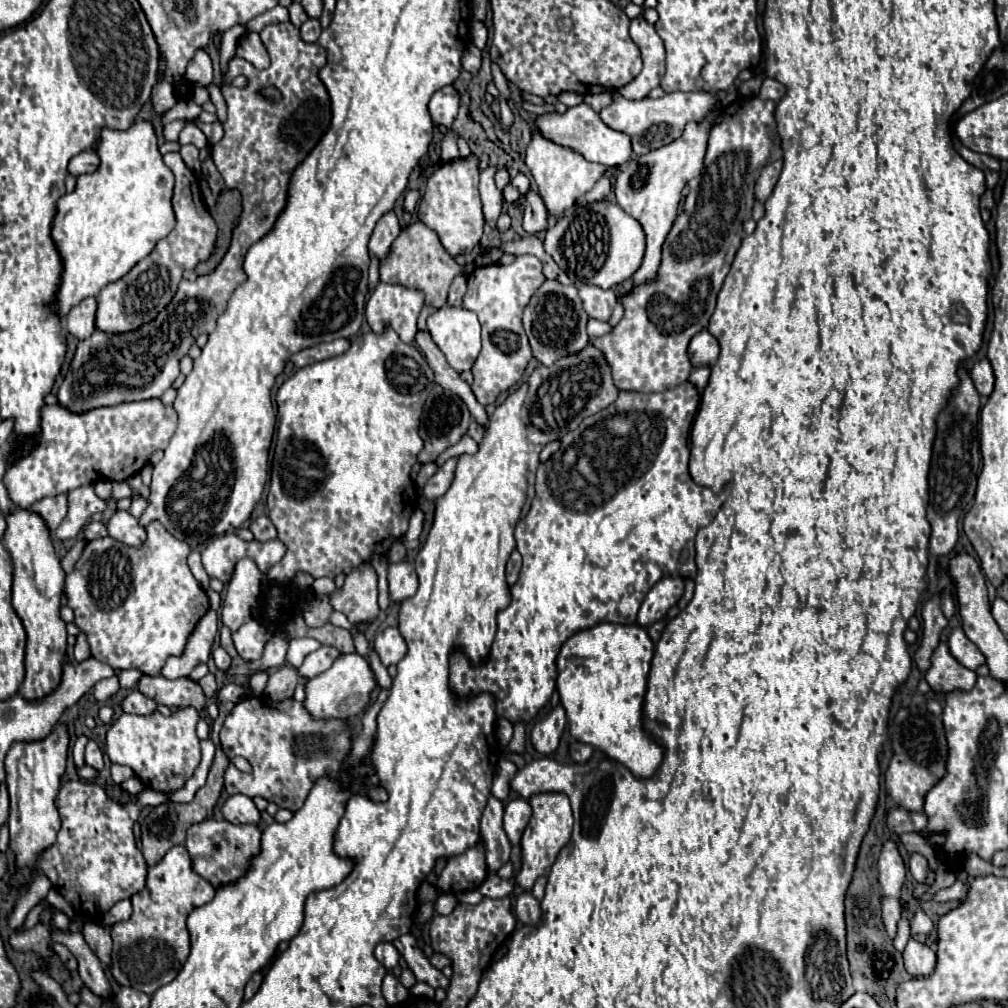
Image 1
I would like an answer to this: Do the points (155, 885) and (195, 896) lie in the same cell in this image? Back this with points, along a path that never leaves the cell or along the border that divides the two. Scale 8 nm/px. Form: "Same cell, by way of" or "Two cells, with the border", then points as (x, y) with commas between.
Same cell, by way of (175, 898)

